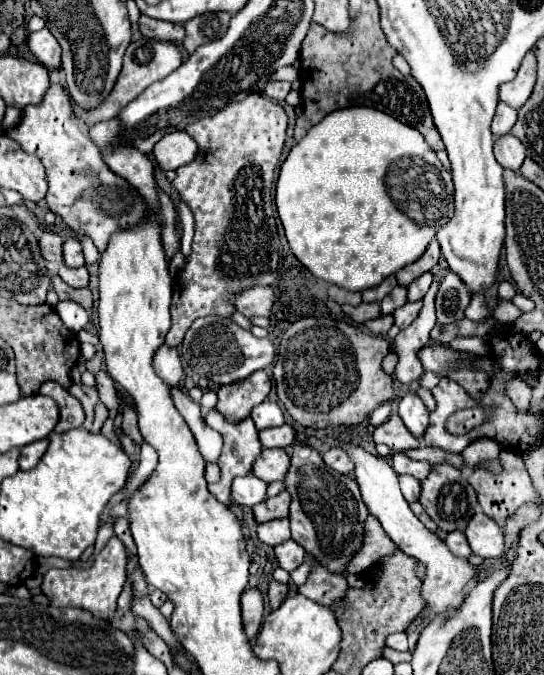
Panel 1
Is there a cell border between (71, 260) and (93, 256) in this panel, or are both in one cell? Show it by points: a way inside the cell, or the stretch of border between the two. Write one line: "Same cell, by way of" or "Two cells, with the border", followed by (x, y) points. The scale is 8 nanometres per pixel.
Two cells, with the border (80, 238), (84, 260), (86, 264)

